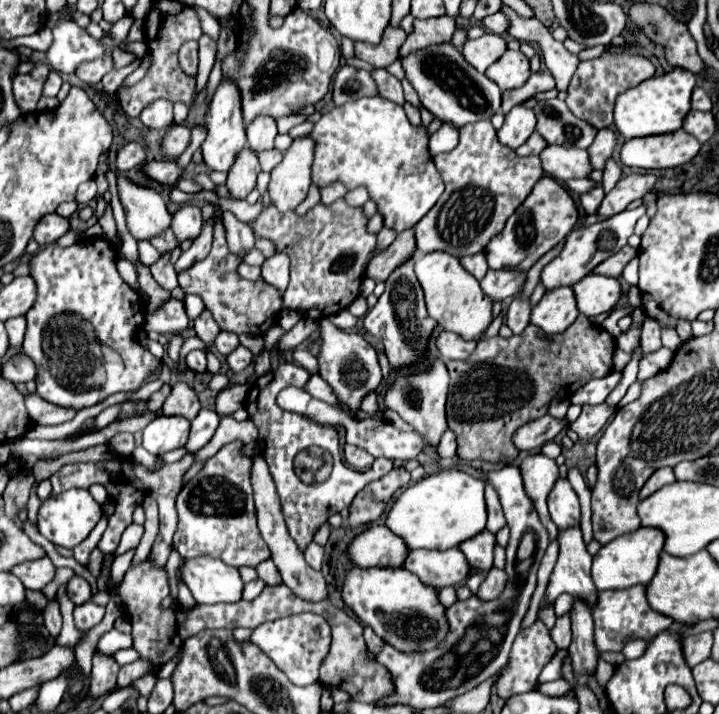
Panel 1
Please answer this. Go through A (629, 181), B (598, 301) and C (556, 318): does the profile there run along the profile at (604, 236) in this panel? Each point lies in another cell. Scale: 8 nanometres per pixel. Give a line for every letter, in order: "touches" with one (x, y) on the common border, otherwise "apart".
A: touches (614, 214)
B: touches (582, 278)
C: touches (558, 286)

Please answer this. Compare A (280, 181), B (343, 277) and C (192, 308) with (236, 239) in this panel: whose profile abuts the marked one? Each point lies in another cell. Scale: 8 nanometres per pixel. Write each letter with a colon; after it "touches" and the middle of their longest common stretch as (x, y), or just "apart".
A: apart
B: touches (253, 232)
C: apart

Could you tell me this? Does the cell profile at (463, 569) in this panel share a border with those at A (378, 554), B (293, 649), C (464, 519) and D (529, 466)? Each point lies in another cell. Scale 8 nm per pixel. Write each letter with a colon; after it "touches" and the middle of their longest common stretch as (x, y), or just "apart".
A: touches (405, 557)
B: apart
C: touches (433, 549)
D: apart

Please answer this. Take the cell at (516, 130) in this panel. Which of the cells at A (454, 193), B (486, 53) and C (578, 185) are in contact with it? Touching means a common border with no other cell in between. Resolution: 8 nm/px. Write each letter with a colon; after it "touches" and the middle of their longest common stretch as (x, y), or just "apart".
A: touches (501, 142)
B: apart
C: apart

